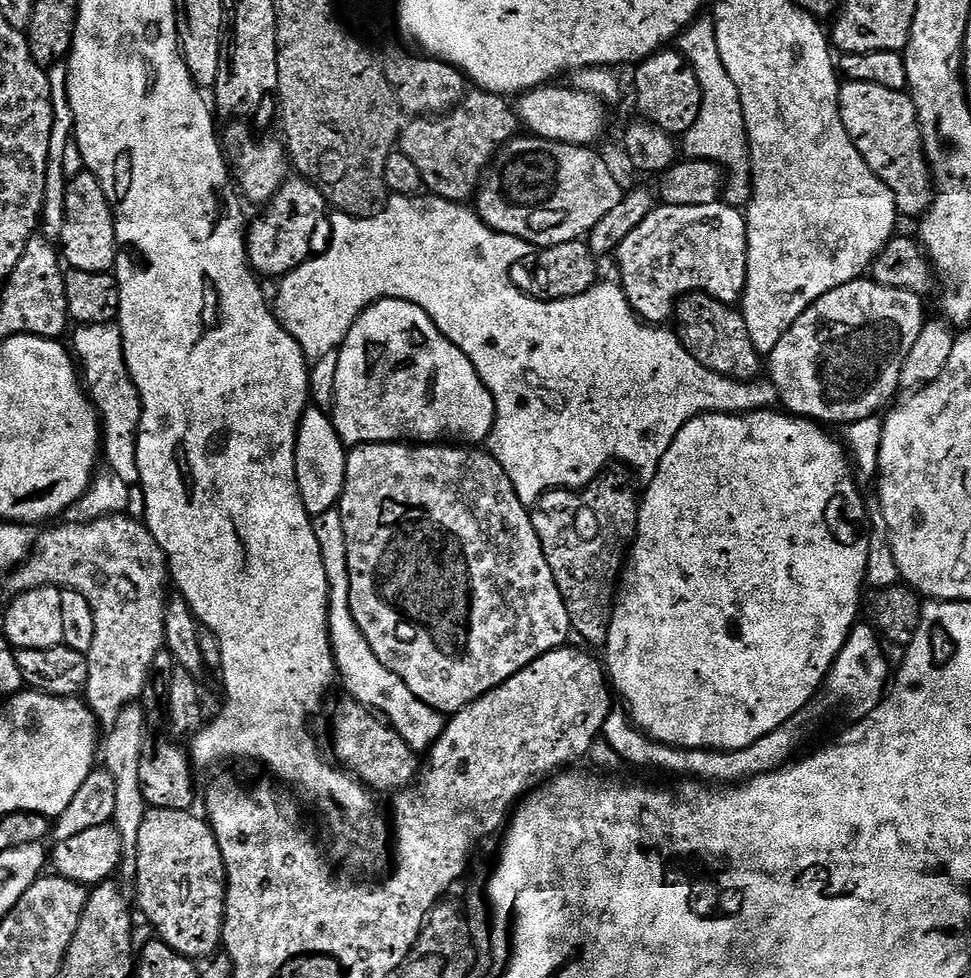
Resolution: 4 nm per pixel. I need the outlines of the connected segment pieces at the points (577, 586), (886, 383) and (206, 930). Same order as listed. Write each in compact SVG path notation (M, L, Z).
M605 471L583 490L544 493L532 512L532 525L566 602L571 631L593 649L608 643L612 610L616 606L620 577L636 538L641 497L627 471Z
M871 278L851 280L846 282L846 286L838 286L834 290L830 290L830 294L822 294L822 298L818 298L818 302L814 306L810 306L806 310L806 314L802 314L802 318L798 318L798 322L794 322L794 326L790 326L790 330L786 330L782 342L778 342L778 346L774 346L774 350L766 358L766 372L771 379L772 385L776 388L779 403L791 415L802 416L806 420L815 420L824 426L833 426L832 424L847 426L883 413L893 403L892 395L901 391L902 366L906 366L906 358L910 358L910 350L914 347L914 342L918 342L918 334L922 334L926 323L924 303L925 301L921 296L910 290L882 286Z
M148 808L139 828L134 851L138 902L143 914L156 930L155 935L180 956L191 960L206 960L219 951L223 941L227 872L211 825L201 815L198 817L196 814L190 810Z

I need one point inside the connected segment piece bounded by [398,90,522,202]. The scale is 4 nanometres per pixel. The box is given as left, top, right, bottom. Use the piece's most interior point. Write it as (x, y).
(450, 152)

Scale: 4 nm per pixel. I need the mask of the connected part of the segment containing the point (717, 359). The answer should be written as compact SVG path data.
M703 294L686 296L676 305L674 331L680 345L695 360L702 362L702 366L741 382L751 382L761 375L761 354L754 342L750 342L750 330L746 330L743 311L733 305L723 304L718 302L718 298Z

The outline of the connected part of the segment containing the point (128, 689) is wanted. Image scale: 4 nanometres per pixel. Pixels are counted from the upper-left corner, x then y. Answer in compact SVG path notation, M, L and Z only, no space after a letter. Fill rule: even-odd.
M128 514L104 516L100 520L93 520L91 524L68 522L65 528L56 528L49 536L44 536L41 540L39 537L35 541L28 559L7 577L7 579L9 578L9 586L13 588L13 593L16 594L29 592L35 588L50 588L55 586L61 590L82 594L82 598L86 598L86 602L90 602L90 610L94 610L94 646L90 646L90 650L86 653L88 658L88 685L85 686L83 695L86 697L86 703L92 709L92 713L95 714L97 721L104 726L116 724L118 722L118 714L122 714L124 707L128 704L135 704L141 699L139 696L143 694L144 687L148 684L148 675L152 672L152 663L155 662L156 655L159 652L163 653L166 648L164 643L164 623L166 622L166 610L168 609L168 599L170 596L168 555L164 553L162 546L158 546L154 534L150 534L148 525L139 519L136 519L137 521L131 520L130 517L131 515Z

